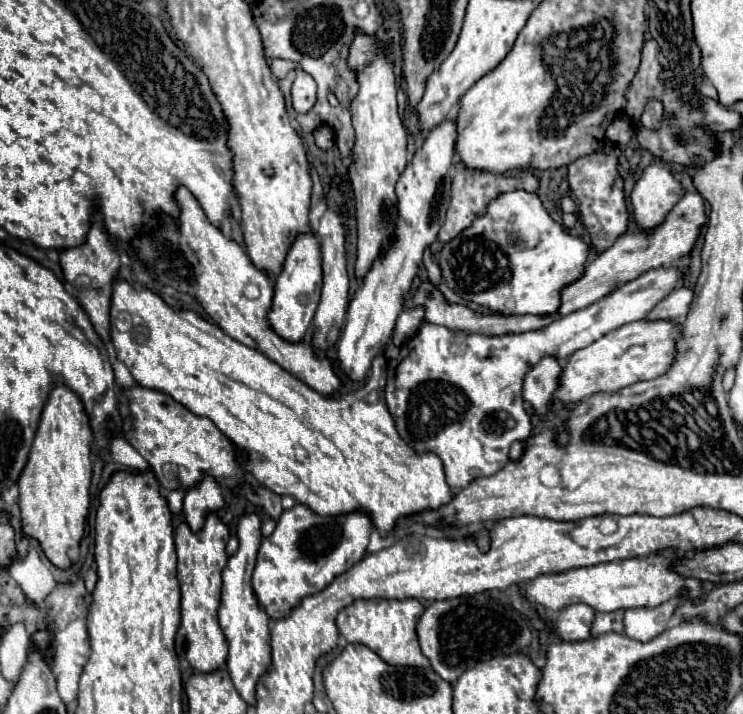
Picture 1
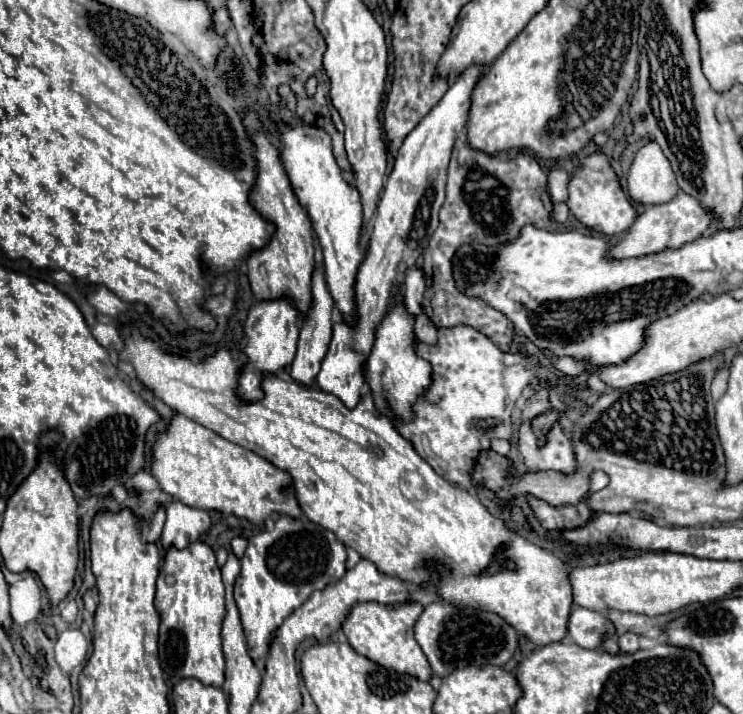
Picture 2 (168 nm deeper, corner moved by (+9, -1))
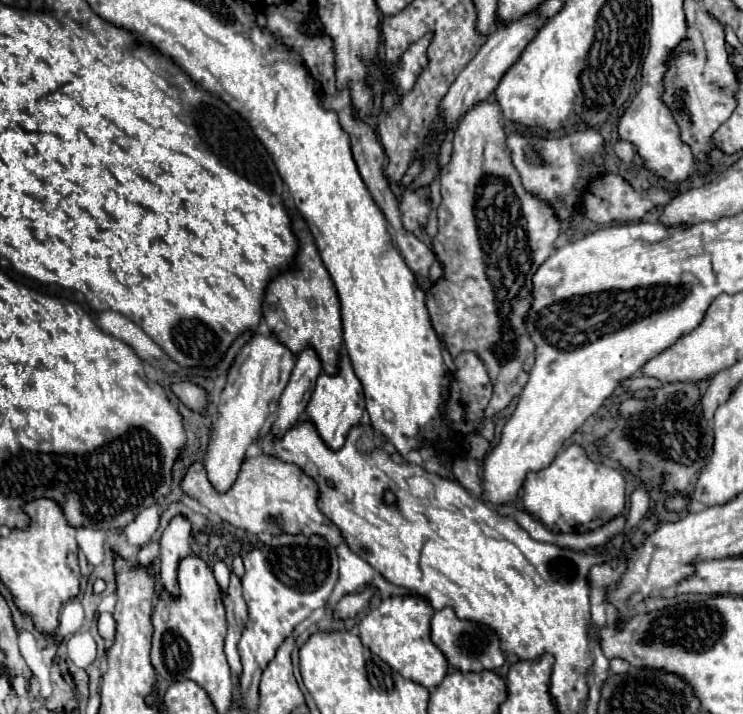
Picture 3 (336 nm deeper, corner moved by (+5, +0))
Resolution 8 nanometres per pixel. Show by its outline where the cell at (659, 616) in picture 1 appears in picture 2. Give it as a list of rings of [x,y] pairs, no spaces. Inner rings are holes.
[[[632,631],[620,635],[620,639],[618,639],[620,651],[622,651],[622,653],[634,653],[634,651],[638,651],[638,649],[640,649],[638,639],[640,639],[640,635],[638,635],[638,633],[632,633]]]

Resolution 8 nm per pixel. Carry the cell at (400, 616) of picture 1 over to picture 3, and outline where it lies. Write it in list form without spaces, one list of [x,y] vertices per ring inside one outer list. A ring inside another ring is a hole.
[[[390,596],[372,608],[360,622],[362,644],[378,654],[392,670],[404,678],[434,690],[448,672],[446,656],[430,640],[430,620],[434,608],[422,596]]]

